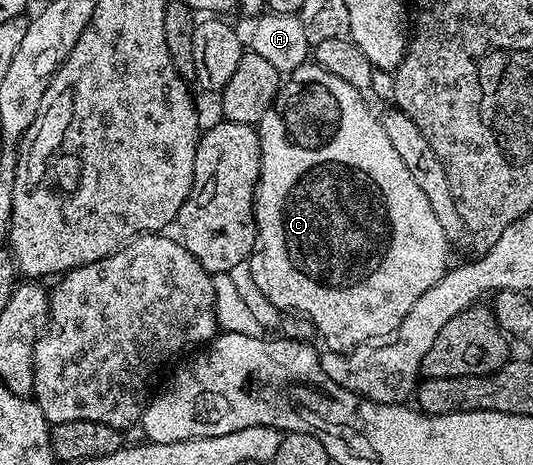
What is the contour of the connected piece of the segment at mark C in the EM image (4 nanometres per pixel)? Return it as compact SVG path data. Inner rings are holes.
M315 61L304 63L298 69L287 72L280 84L280 92L274 97L272 107L258 124L260 132L260 176L256 186L256 244L246 260L246 268L252 274L252 283L273 303L281 307L281 312L301 311L312 319L316 326L317 336L324 338L324 347L330 351L349 352L358 347L383 340L391 336L402 325L406 313L410 313L414 301L430 289L430 285L443 277L449 270L448 247L450 241L446 233L442 233L442 225L434 218L434 209L430 209L430 201L426 201L426 193L418 189L414 177L410 177L410 169L399 159L394 145L390 145L390 137L386 137L386 129L382 129L380 119L372 116L368 103L363 99L362 91L348 84L342 77L335 76Z

